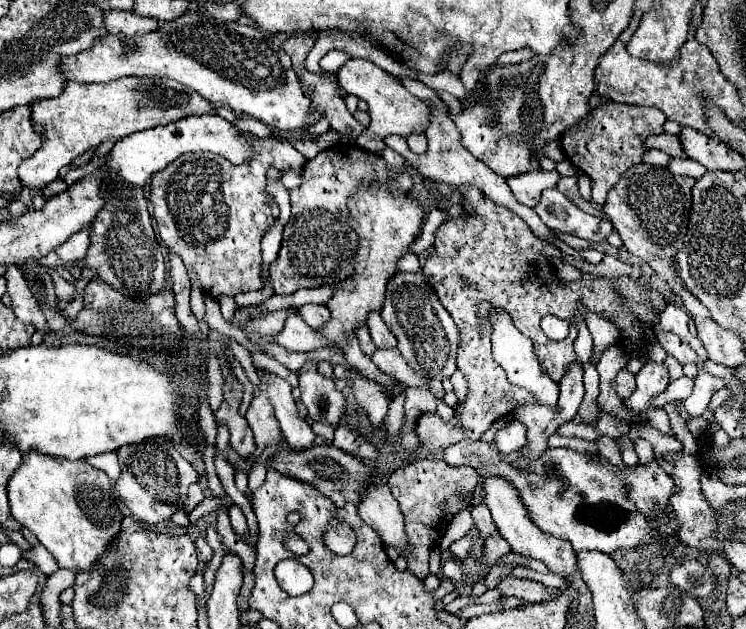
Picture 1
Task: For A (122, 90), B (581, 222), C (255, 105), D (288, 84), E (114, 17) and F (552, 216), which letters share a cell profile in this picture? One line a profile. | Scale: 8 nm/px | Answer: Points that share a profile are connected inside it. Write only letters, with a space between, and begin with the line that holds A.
A
B F
C D
E

